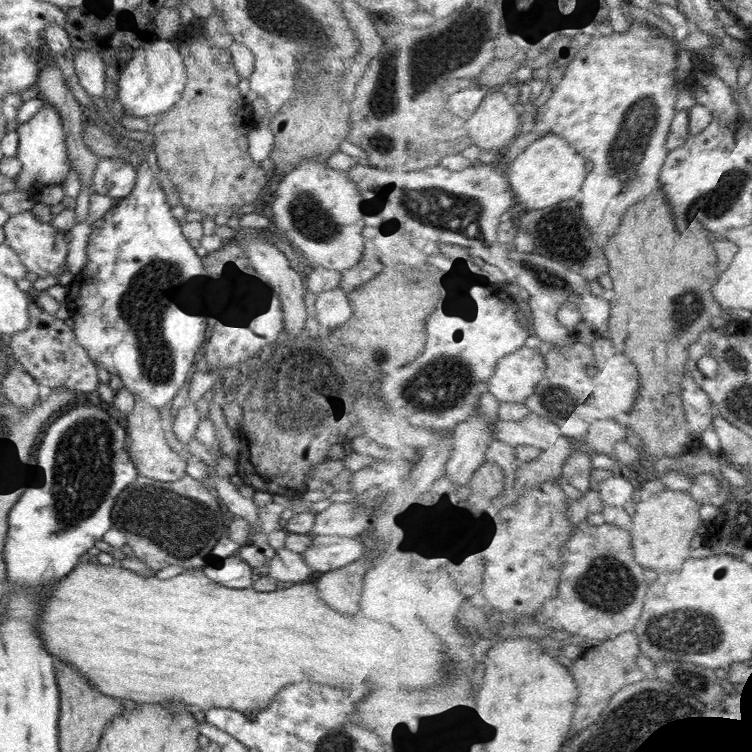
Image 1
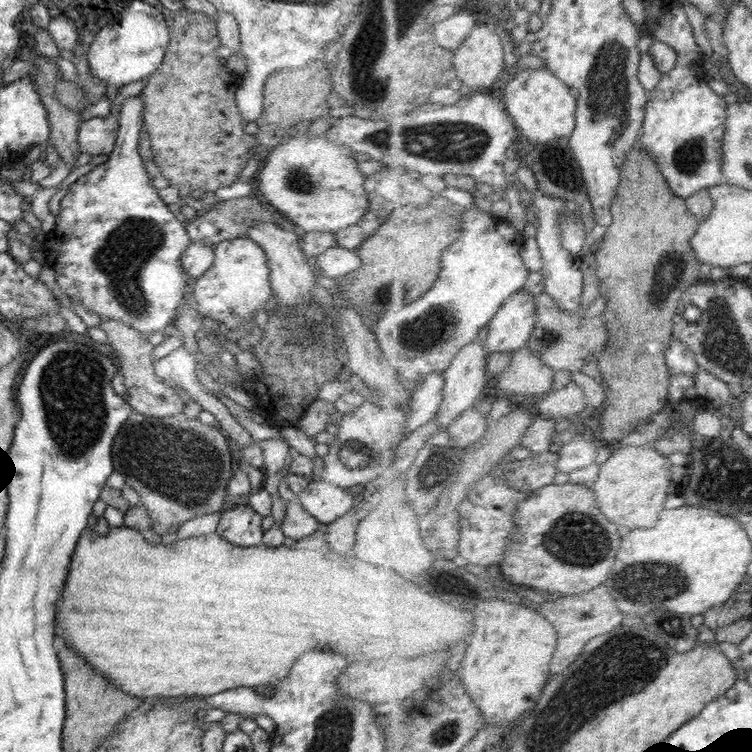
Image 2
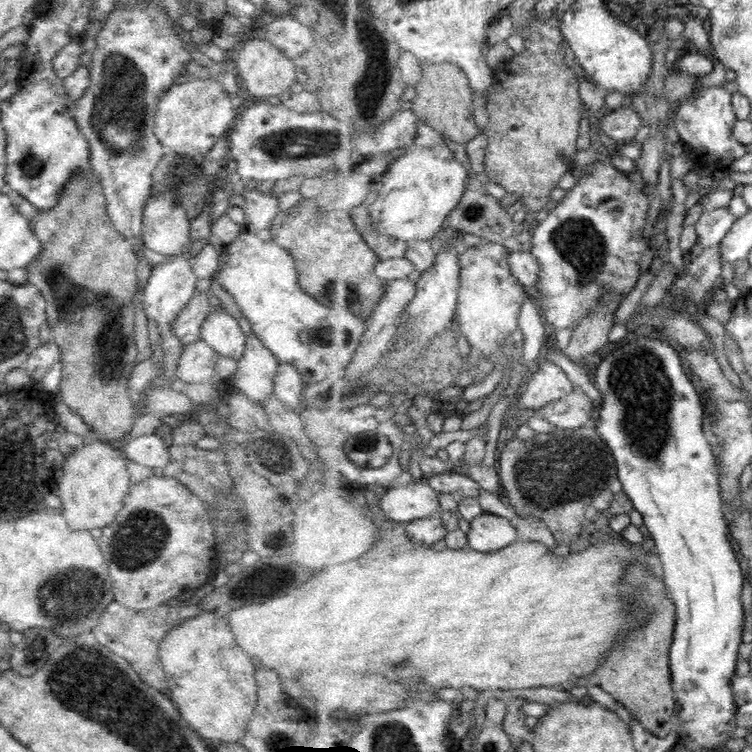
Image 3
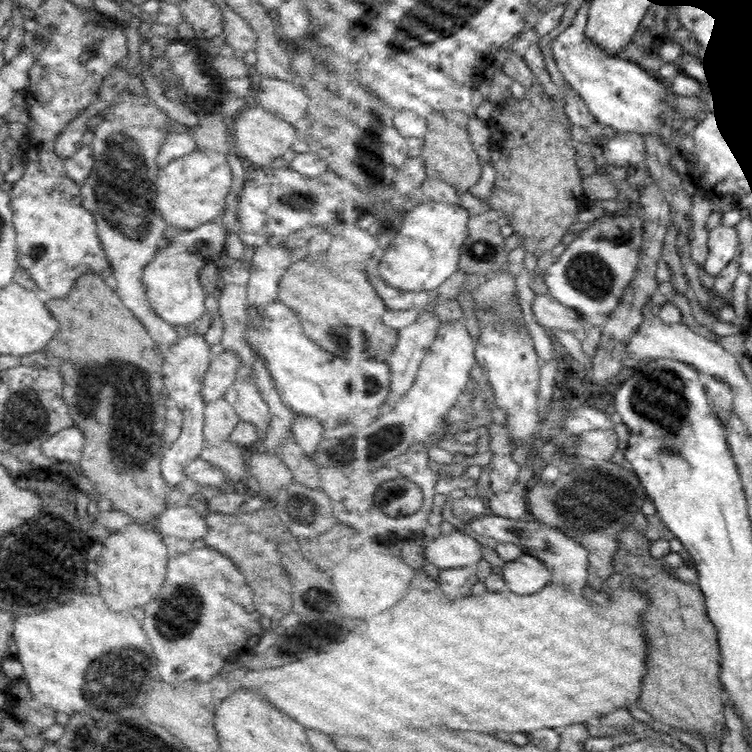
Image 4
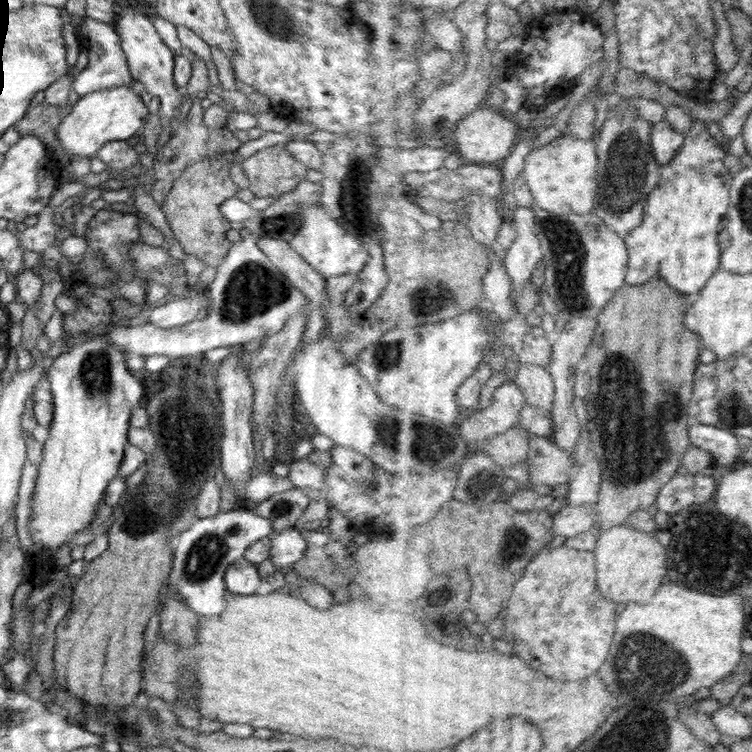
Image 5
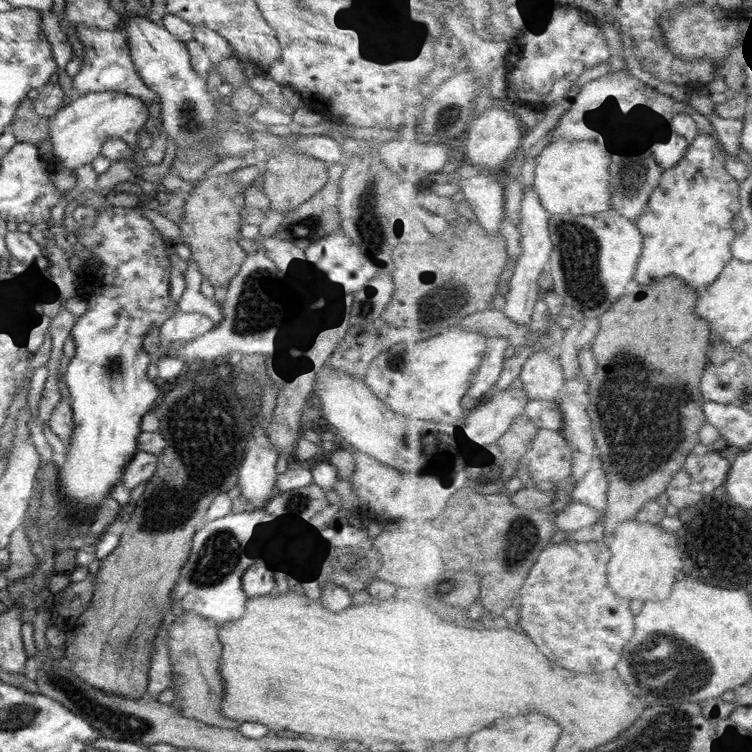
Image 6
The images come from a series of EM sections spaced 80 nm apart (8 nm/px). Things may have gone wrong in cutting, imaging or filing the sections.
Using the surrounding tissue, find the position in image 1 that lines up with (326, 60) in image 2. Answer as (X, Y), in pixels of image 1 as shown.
(336, 107)

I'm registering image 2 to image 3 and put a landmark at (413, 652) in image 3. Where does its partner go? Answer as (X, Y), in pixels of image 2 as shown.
(310, 647)

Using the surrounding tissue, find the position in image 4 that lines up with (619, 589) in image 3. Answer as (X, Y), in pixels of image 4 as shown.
(659, 617)

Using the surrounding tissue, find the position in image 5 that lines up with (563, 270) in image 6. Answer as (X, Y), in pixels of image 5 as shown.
(554, 272)

